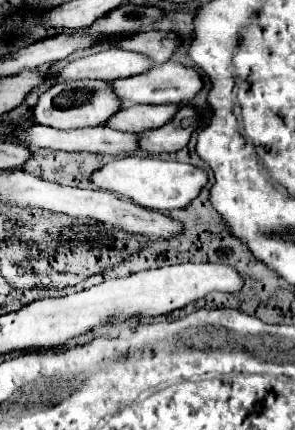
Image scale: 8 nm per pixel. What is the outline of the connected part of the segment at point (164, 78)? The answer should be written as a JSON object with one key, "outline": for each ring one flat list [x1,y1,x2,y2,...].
{"outline":[[165,62,161,66,153,66,151,70,131,76,131,78,123,78,123,80,115,80,113,82,117,96,123,102,137,102,137,104,165,104,165,102,189,102,193,100,205,86,203,76,193,68,193,66,185,66,179,62]]}

